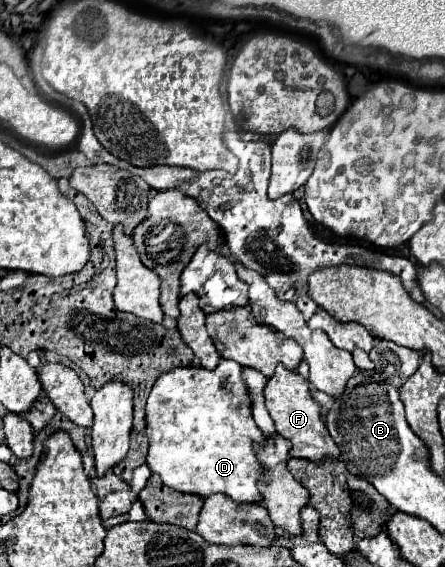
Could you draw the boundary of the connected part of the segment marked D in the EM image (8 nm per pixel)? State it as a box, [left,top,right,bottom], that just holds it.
[146,359,262,503]

